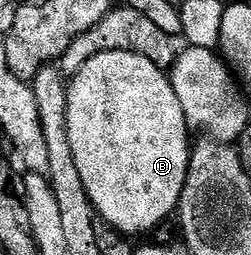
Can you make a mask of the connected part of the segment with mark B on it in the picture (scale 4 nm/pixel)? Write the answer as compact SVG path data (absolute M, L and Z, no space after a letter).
M103 52L99 56L91 56L83 68L68 83L69 99L67 100L67 136L71 136L71 152L75 156L75 164L79 167L79 176L83 176L83 188L87 188L87 196L91 200L94 210L100 221L111 224L120 234L133 236L132 234L145 234L153 232L162 222L170 221L175 211L181 205L181 193L185 187L185 181L189 175L189 155L191 153L191 131L183 104L179 104L179 96L175 96L170 75L160 70L151 60L143 56L135 56L135 52Z

